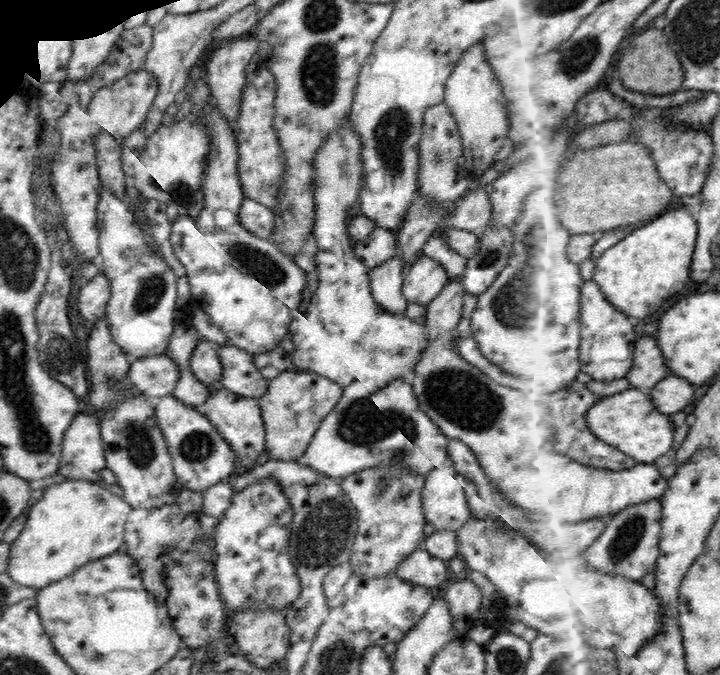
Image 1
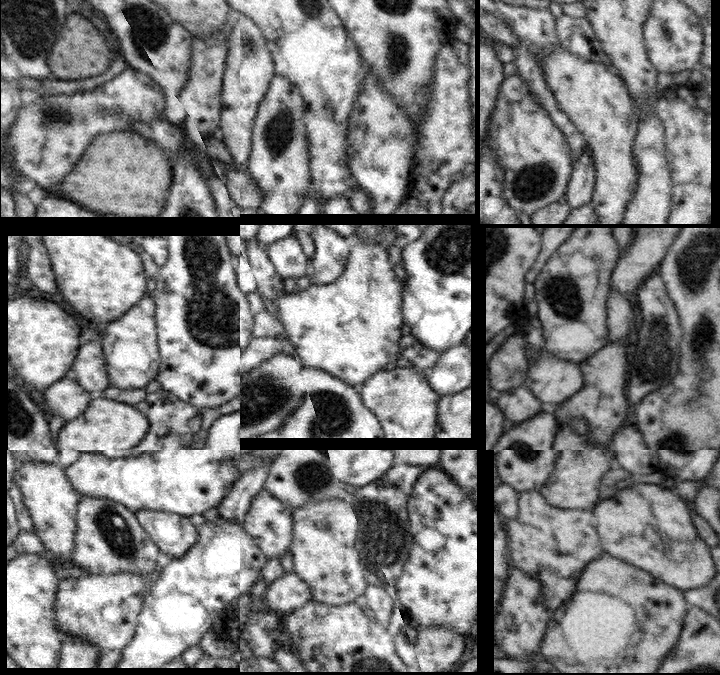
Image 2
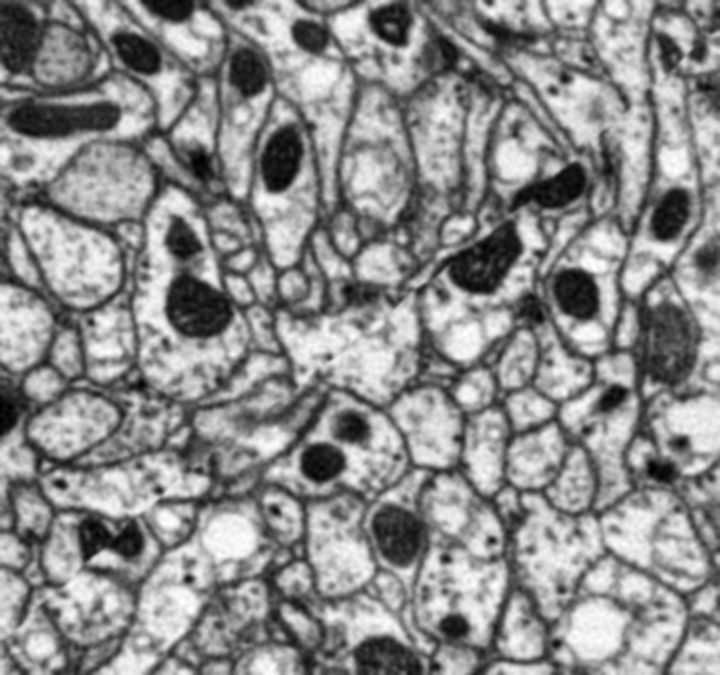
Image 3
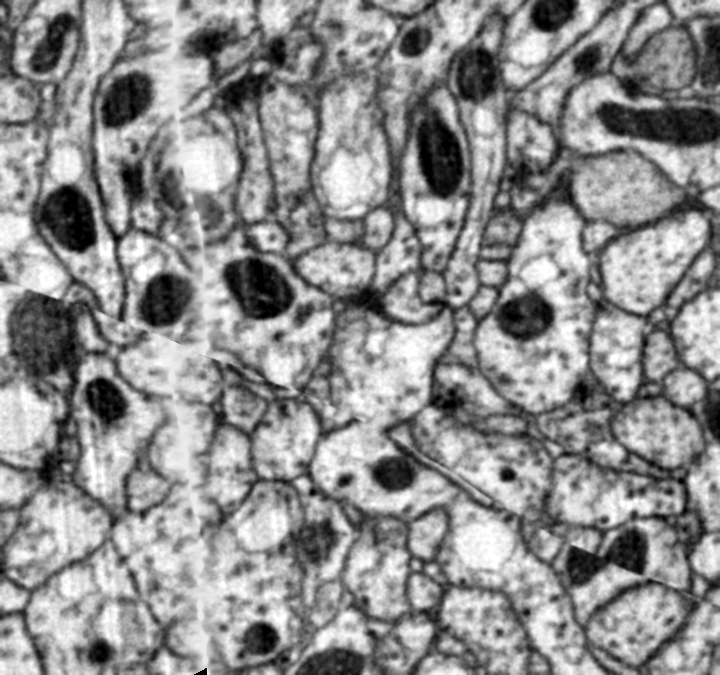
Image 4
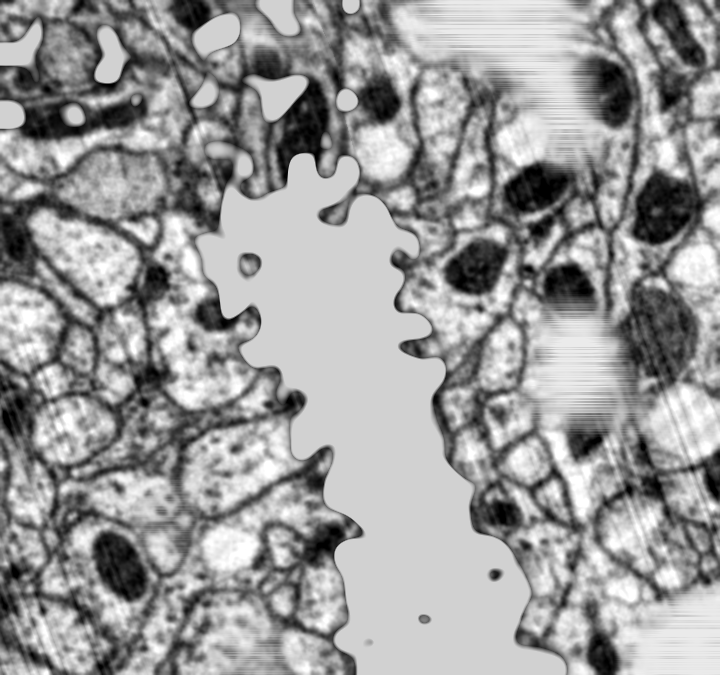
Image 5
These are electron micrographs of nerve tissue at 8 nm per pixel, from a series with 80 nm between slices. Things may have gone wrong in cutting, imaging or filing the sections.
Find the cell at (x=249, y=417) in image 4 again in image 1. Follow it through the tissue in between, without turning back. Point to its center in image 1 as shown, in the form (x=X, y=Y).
(x=239, y=375)

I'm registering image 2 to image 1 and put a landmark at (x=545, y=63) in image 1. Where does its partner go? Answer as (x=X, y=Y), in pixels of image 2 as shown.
(x=176, y=30)

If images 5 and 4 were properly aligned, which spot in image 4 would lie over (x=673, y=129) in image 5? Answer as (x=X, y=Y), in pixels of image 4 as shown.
(x=57, y=137)

